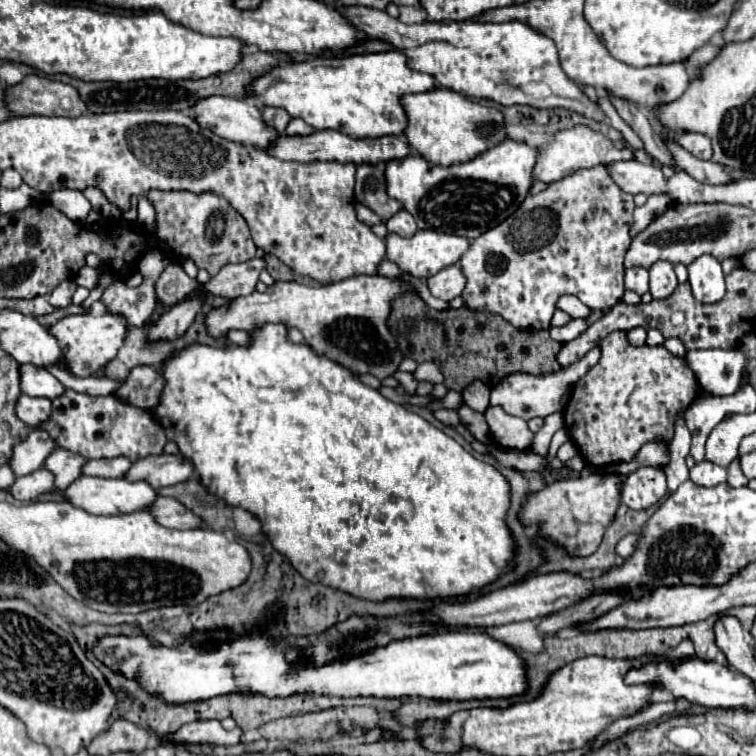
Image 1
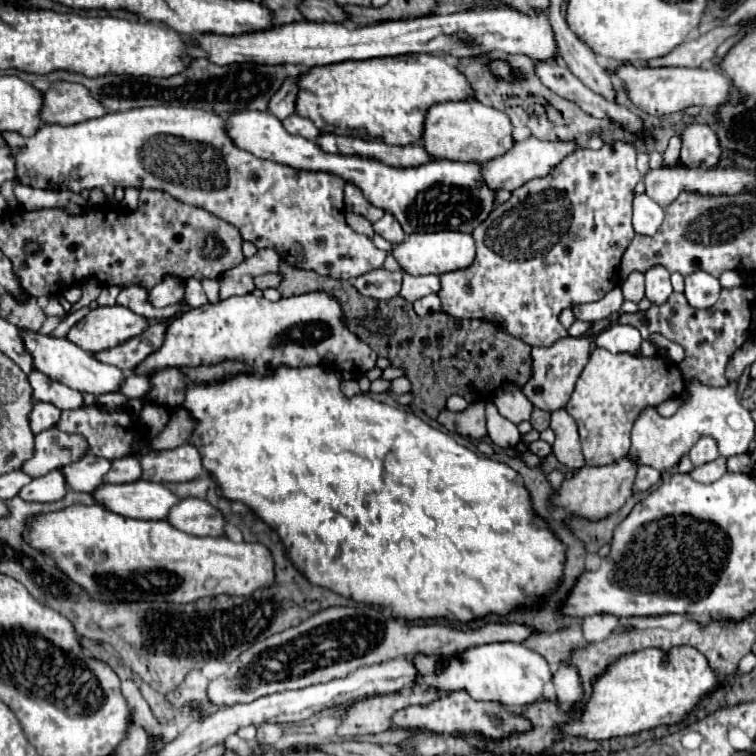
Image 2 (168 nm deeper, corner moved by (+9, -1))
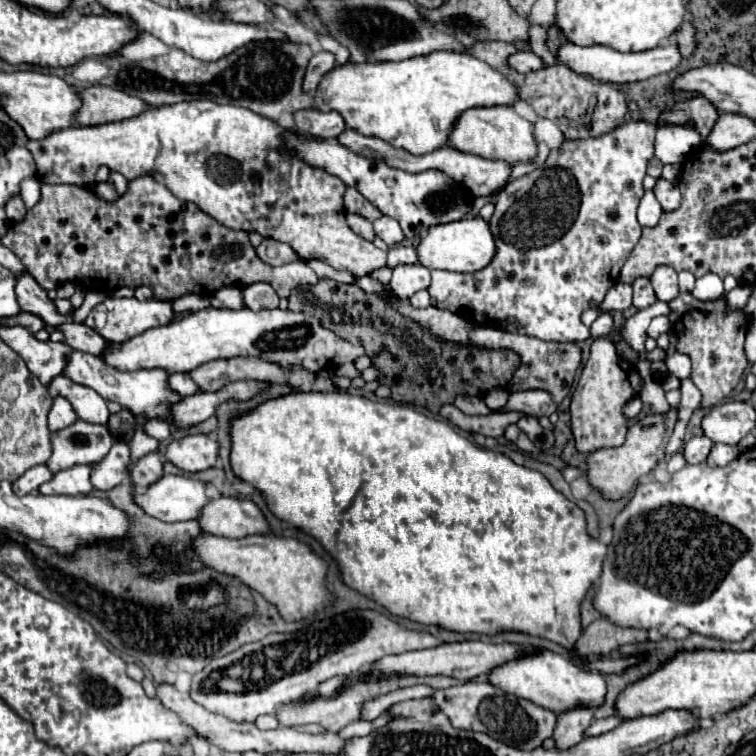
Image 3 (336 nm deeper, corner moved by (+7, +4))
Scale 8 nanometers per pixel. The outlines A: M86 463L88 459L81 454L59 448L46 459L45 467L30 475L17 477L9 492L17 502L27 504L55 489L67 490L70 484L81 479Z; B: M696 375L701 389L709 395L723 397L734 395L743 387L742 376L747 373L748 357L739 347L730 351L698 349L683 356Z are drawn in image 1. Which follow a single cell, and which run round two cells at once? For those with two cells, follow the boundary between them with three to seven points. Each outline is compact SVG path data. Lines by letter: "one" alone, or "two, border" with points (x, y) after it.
A: two, border (45, 467), (54, 476), (55, 488)
B: one

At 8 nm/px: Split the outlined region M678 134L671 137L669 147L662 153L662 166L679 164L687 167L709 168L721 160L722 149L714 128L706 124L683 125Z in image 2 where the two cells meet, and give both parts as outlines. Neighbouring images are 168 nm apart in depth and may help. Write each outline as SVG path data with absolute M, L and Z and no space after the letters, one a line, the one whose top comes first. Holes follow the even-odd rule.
M706 124L683 125L679 131L681 138L679 165L709 168L721 160L722 149L717 141L714 128Z
M679 133L671 137L668 146L667 150L662 153L663 167L672 167L680 162L681 138Z

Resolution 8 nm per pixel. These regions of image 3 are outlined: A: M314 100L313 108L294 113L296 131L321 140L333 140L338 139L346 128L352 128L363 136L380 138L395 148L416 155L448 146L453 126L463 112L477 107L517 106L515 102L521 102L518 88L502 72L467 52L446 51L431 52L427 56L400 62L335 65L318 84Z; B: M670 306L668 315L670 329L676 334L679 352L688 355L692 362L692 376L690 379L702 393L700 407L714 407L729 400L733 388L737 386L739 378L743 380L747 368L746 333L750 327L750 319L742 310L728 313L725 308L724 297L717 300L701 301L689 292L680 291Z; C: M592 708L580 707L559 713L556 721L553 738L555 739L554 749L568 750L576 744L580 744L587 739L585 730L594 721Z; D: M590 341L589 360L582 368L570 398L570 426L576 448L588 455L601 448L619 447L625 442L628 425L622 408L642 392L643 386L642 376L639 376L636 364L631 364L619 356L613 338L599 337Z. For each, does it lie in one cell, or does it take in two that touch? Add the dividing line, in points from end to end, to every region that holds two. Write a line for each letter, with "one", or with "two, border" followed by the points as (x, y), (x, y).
A: two, border (314, 107), (321, 111), (336, 111), (346, 127)
B: one
C: one
D: one

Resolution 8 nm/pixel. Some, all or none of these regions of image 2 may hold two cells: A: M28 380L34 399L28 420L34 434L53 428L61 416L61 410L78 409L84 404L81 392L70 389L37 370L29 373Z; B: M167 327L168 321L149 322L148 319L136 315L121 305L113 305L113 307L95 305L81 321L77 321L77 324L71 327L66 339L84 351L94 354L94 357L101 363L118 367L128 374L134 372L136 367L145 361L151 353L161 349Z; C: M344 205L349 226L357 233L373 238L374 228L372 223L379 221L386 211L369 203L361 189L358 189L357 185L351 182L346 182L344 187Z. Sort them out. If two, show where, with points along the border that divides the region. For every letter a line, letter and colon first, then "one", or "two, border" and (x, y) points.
A: two, border (34, 402), (50, 402), (61, 409)
B: two, border (149, 322), (138, 334), (94, 354)
C: two, border (346, 212), (357, 212), (371, 224)

